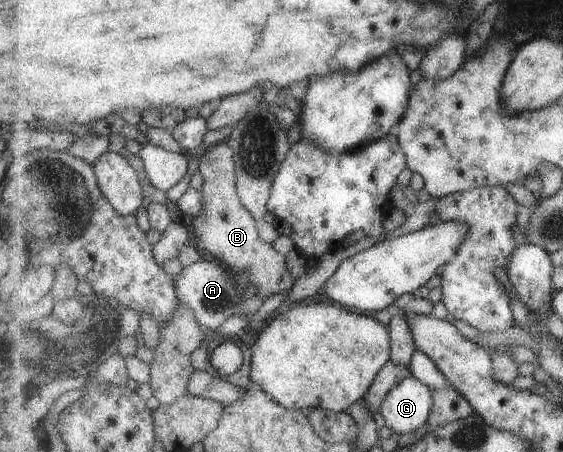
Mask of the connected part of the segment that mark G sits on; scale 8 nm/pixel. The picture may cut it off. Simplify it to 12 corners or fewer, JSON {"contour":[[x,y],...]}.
{"contour":[[409,377],[381,415],[399,436],[429,424],[433,390]]}

